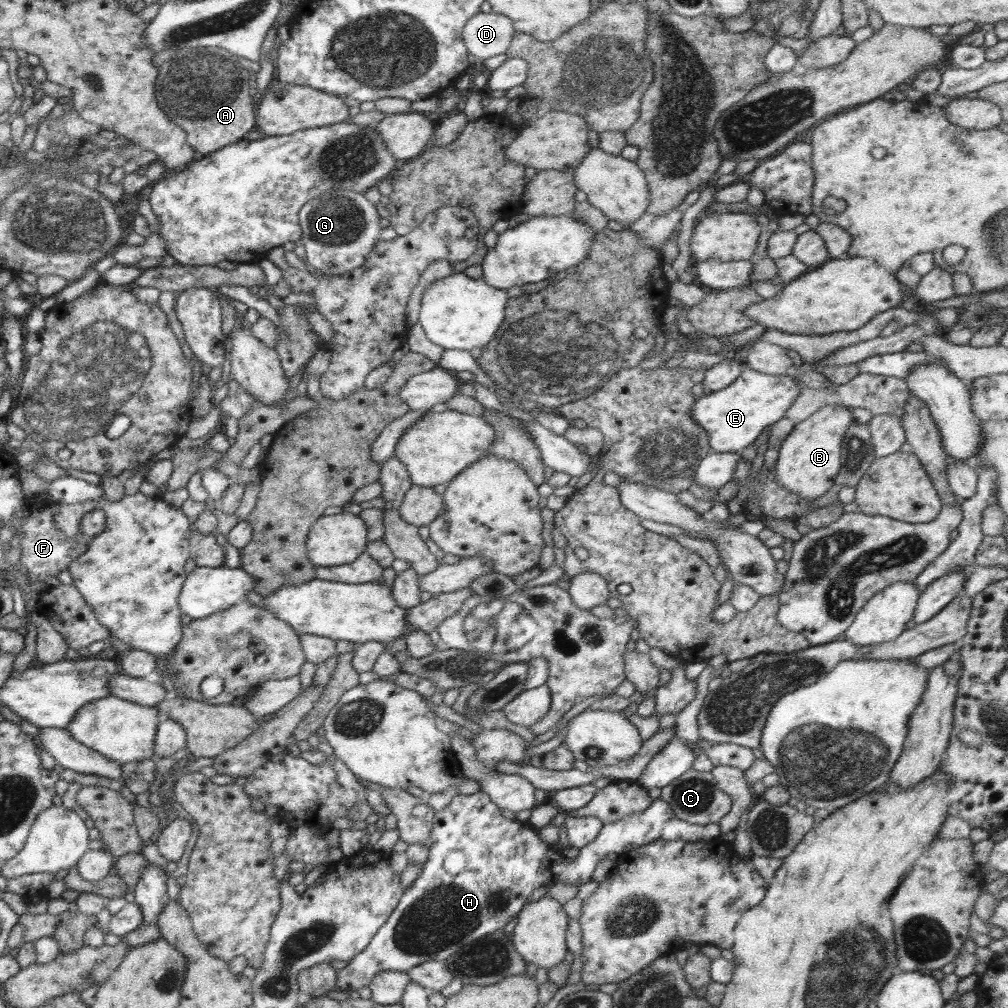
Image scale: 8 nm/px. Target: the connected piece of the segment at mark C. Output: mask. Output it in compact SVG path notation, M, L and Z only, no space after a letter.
M695 769L688 770L672 784L661 788L660 792L659 798L670 806L674 816L690 824L718 824L723 817L730 813L733 806L732 798L716 786L712 773L697 772Z

